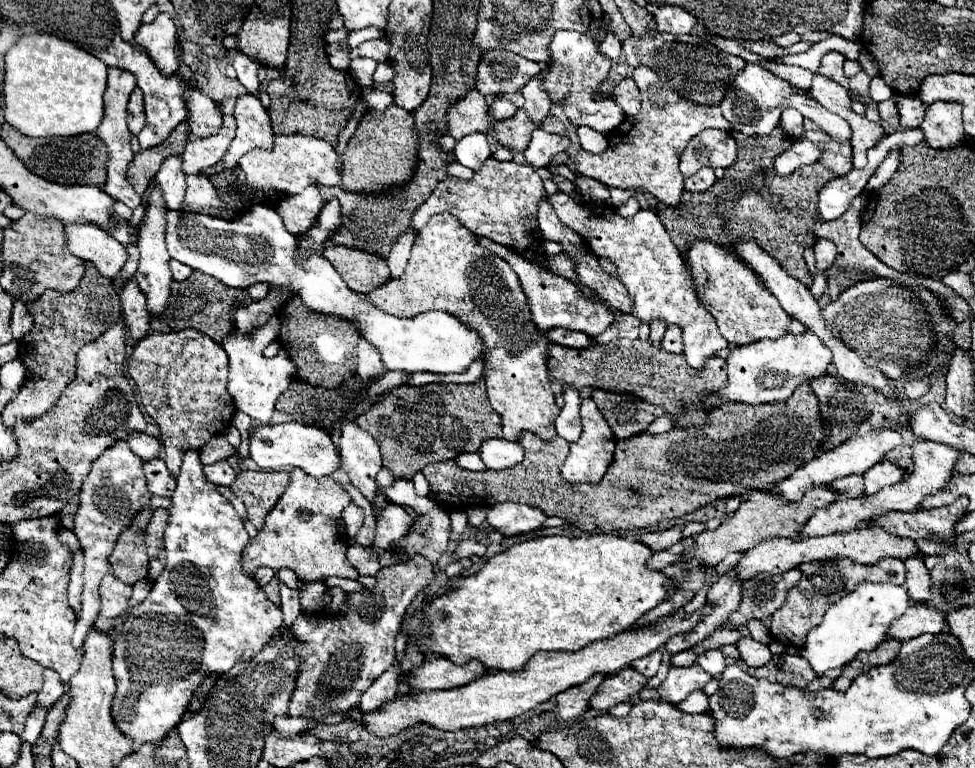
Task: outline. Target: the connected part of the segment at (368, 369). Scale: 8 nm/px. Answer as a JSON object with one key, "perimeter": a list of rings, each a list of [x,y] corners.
{"perimeter":[[[360,336],[360,342],[358,342],[358,376],[362,380],[374,380],[384,372],[386,372],[386,368],[382,364],[380,350],[374,344],[370,344],[364,336]]]}

